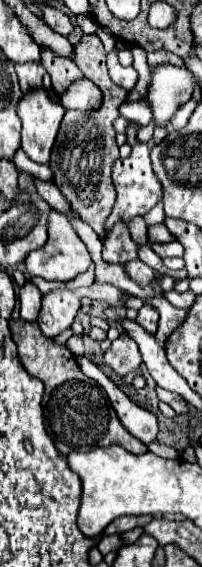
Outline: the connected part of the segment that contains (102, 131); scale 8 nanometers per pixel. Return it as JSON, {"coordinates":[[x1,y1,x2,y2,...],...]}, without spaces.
{"coordinates":[[83,35,75,45,75,63,87,79,91,79,103,91,103,105,97,111,67,111,51,155,53,183,61,189,71,209,95,229,99,239,105,239,105,221,111,215,115,203,115,185,111,179,111,167,119,159,119,147,115,143,115,131,111,123,119,117,119,105,125,101,127,91,115,85,107,75,105,67,105,49,97,35]]}

